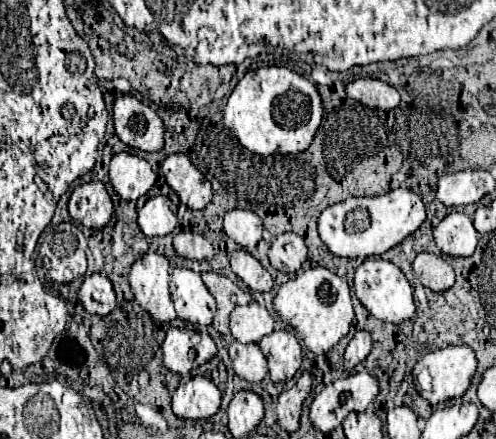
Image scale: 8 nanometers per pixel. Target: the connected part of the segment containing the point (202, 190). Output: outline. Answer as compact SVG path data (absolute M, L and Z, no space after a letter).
M172 154L162 164L168 186L178 194L180 202L192 210L202 210L212 200L208 178L190 162L186 154Z

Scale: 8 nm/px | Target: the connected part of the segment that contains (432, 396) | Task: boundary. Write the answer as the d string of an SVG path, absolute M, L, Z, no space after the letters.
M448 346L434 352L428 352L424 358L420 358L412 373L420 386L415 386L418 393L428 401L430 405L437 405L446 400L452 400L456 396L462 396L472 382L472 376L476 372L478 360L470 346Z

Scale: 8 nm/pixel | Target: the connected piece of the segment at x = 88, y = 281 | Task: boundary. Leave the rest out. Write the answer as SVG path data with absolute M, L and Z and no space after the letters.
M102 274L86 276L78 290L78 298L86 308L86 312L98 314L98 316L110 314L110 310L114 310L116 306L116 294L114 294L112 282Z

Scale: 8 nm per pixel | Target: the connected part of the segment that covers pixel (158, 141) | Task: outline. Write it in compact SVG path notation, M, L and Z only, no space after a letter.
M118 96L112 118L116 134L124 144L144 152L158 152L164 148L162 118L134 96Z

